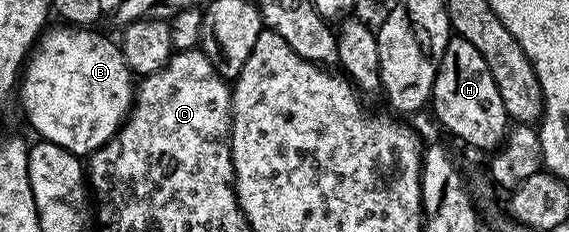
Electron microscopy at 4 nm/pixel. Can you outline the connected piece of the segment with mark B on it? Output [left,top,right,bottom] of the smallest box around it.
[19,26,135,158]

